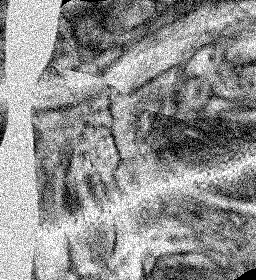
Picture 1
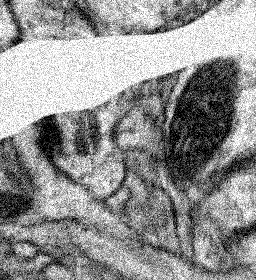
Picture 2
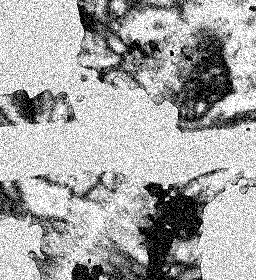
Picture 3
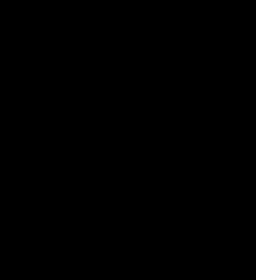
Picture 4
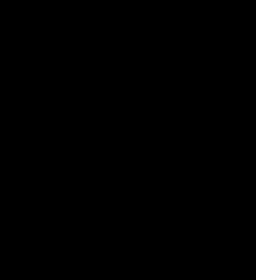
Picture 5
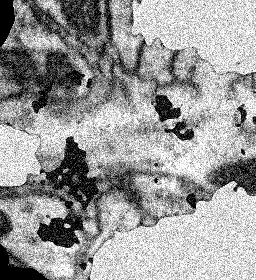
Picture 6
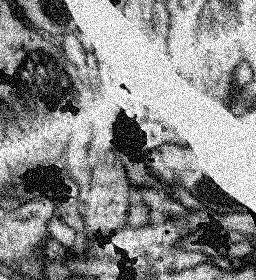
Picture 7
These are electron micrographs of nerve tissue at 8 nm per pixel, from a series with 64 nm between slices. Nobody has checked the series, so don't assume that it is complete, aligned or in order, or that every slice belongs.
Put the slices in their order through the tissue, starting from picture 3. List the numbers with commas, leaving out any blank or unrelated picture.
3, 2, 1, 7, 6

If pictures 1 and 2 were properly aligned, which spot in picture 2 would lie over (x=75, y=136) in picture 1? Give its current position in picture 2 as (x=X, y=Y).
(x=79, y=192)

